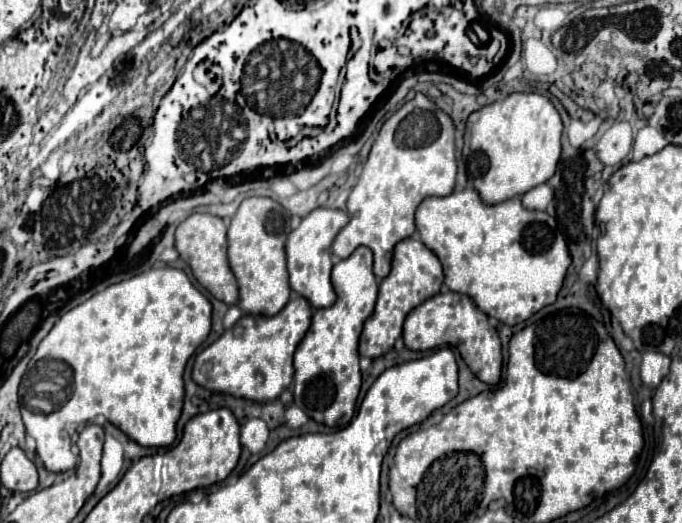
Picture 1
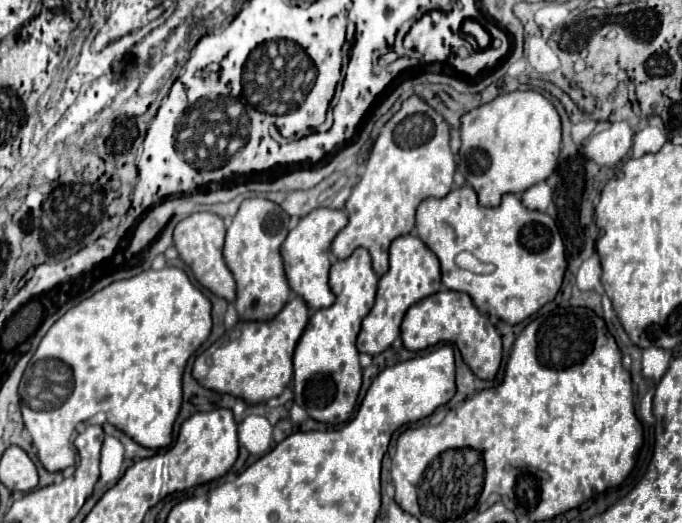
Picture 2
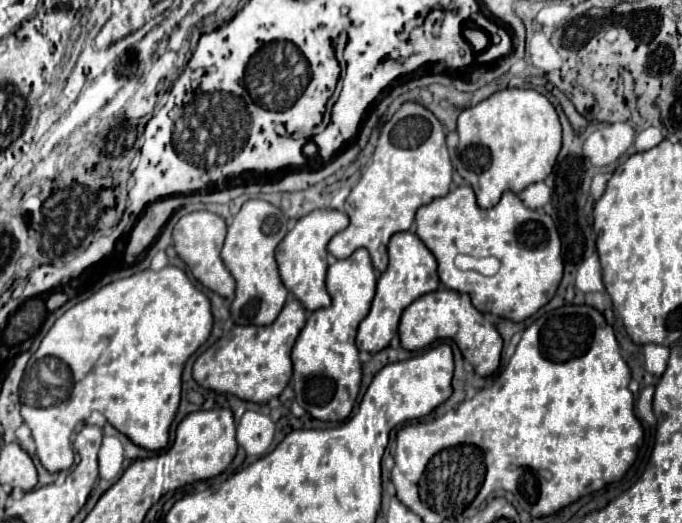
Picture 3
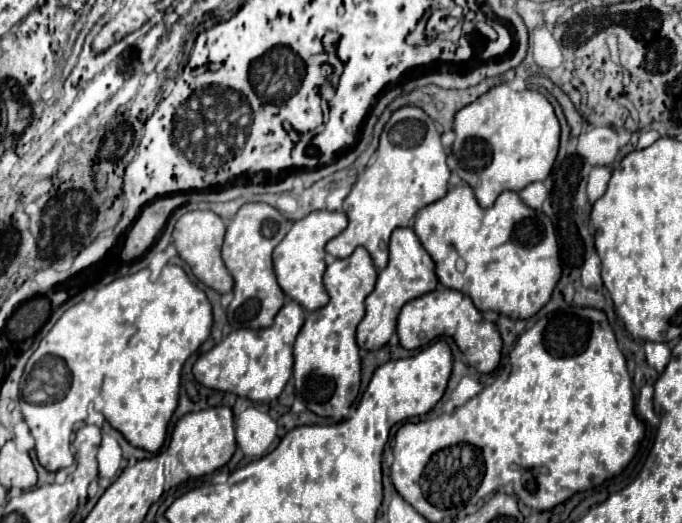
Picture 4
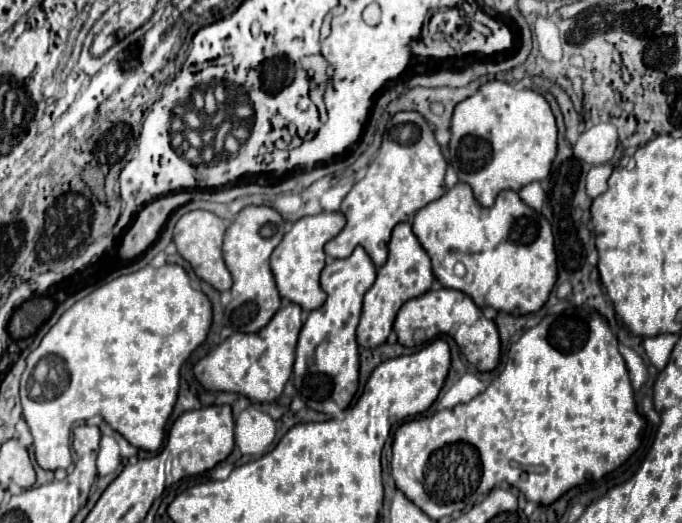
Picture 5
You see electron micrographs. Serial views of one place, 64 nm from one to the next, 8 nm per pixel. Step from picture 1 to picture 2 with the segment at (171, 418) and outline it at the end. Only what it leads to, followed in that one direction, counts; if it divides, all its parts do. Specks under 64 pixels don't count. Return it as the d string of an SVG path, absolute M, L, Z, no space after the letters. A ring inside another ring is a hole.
M166 266L162 270L144 270L138 276L112 282L94 296L70 308L60 320L54 322L54 326L42 338L32 357L32 362L40 360L54 362L46 364L44 370L38 372L44 374L44 382L38 382L36 376L24 380L21 415L38 450L42 466L48 472L62 472L74 466L76 452L73 442L77 435L76 427L80 422L92 418L94 414L102 414L102 419L106 418L106 422L108 416L108 422L112 426L124 430L124 434L128 434L134 442L138 442L144 448L156 450L170 446L172 426L182 404L184 366L188 358L210 336L210 328L212 328L210 300L198 288L194 288L194 284L188 280L182 268L174 266Z

